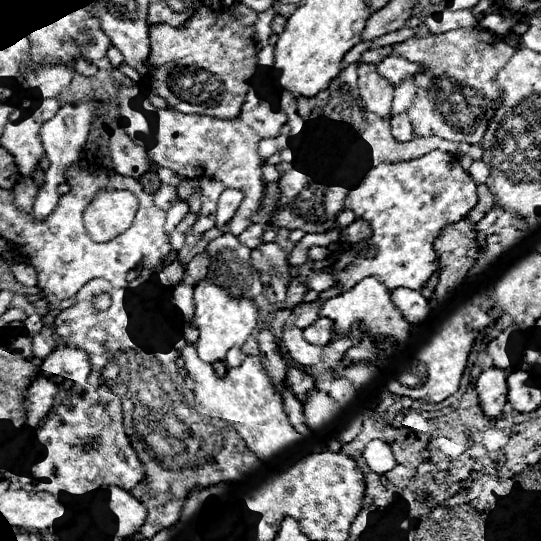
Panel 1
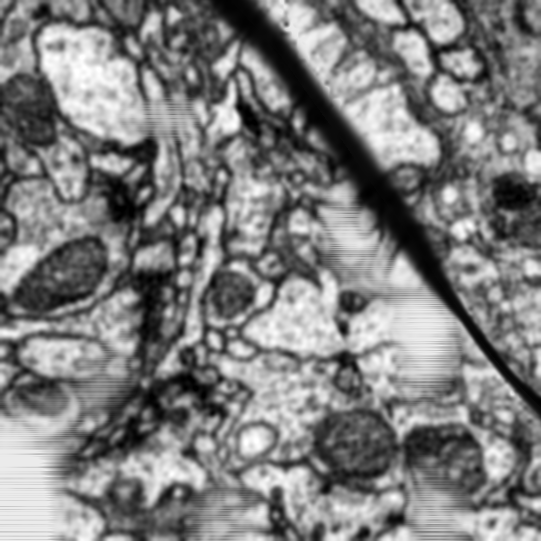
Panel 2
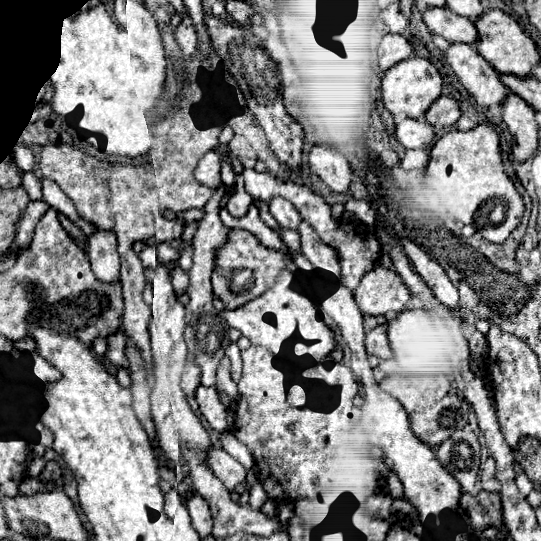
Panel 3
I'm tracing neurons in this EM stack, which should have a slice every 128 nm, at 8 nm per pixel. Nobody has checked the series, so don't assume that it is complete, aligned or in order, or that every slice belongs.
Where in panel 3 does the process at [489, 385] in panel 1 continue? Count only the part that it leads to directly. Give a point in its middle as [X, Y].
[519, 116]

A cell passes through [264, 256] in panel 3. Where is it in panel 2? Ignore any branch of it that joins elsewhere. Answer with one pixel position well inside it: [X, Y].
[233, 297]

